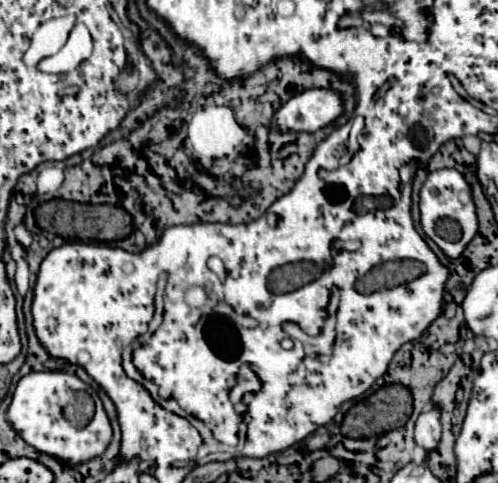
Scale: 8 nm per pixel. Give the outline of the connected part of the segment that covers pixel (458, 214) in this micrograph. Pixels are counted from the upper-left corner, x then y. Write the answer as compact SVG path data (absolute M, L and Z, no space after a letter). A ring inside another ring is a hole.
M442 168L442 170L436 170L428 176L428 180L424 182L422 190L420 190L420 214L422 214L422 228L424 228L424 234L428 238L432 238L442 250L446 256L450 258L458 258L466 244L474 238L474 234L478 232L478 220L476 220L476 212L474 212L474 202L472 202L472 190L470 190L470 184L464 180L464 176L454 170L454 168ZM440 218L452 218L452 220L458 220L460 228L462 228L462 238L458 242L450 242L442 236L438 236L436 232L436 222Z

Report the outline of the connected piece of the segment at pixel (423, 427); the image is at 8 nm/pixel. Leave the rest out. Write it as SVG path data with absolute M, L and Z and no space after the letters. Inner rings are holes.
M432 406L422 412L414 426L414 442L423 446L424 450L436 450L441 439L442 424L440 424L440 408Z

